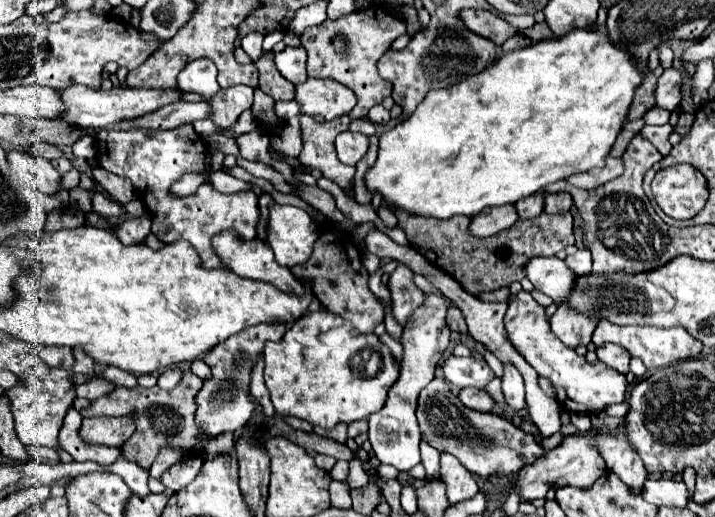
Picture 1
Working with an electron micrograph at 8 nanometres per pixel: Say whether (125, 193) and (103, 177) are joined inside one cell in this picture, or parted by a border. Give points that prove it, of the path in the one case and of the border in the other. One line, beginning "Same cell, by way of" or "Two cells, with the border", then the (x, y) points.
Same cell, by way of (114, 183)

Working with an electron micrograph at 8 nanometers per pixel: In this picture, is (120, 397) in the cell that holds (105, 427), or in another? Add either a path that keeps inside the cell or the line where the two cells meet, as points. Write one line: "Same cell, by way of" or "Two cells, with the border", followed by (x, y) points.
Two cells, with the border (83, 417), (133, 417), (136, 426), (135, 433), (121, 448)

